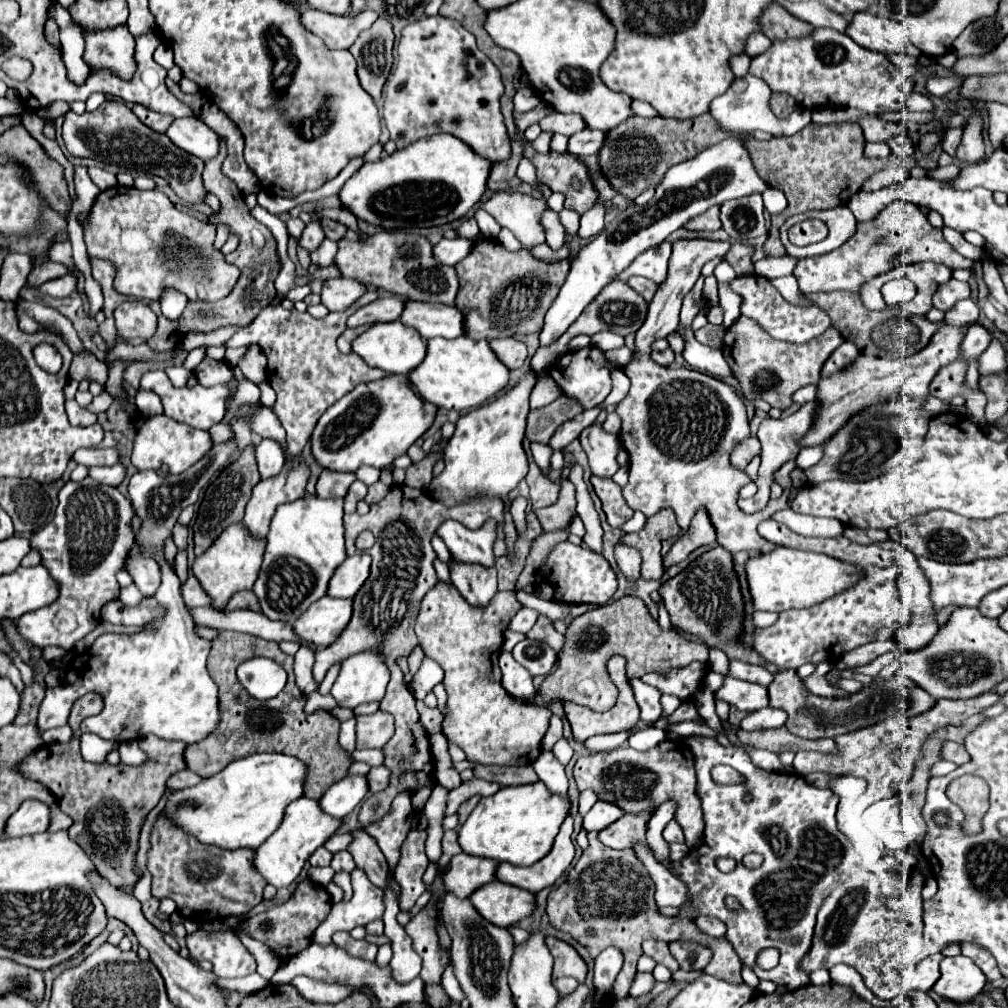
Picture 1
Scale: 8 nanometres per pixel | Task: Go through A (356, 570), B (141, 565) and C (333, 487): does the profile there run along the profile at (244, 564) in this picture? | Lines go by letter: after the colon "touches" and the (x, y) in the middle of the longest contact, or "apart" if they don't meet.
A: apart
B: apart
C: apart

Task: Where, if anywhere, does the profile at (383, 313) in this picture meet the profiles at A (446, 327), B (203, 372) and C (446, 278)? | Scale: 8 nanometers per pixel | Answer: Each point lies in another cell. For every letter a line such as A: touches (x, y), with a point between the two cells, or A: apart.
A: touches (403, 309)
B: apart
C: touches (398, 295)

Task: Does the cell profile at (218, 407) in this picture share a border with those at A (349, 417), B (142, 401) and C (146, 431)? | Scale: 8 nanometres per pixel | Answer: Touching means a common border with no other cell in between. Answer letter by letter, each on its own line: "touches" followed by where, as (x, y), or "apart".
A: apart
B: touches (161, 401)
C: touches (184, 423)

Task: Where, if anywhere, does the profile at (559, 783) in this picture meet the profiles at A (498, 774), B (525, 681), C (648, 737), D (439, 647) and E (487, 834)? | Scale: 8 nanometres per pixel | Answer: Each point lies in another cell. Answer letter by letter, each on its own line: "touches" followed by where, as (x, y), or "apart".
A: touches (536, 773)
B: apart
C: apart
D: touches (537, 757)
E: touches (551, 790)

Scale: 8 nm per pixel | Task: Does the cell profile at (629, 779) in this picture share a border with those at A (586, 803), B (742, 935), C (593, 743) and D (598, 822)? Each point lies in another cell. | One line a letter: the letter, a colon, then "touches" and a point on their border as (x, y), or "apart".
A: touches (593, 790)
B: touches (697, 792)
C: touches (608, 751)
D: touches (613, 804)

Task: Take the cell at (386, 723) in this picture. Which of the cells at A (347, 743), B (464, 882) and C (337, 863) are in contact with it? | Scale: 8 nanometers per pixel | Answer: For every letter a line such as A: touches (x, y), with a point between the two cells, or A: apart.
A: touches (355, 732)
B: apart
C: apart

